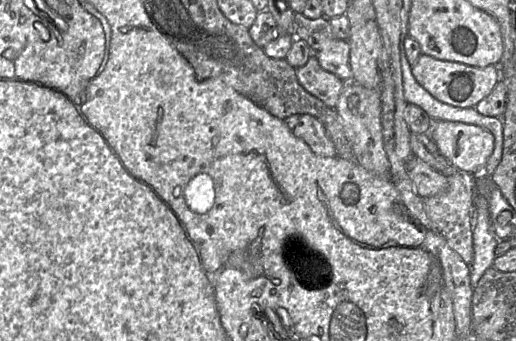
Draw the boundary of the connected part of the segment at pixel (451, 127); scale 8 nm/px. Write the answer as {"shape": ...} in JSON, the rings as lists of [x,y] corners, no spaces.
{"shape":[[[432,120],[429,135],[454,169],[472,175],[484,171],[494,147],[491,132],[463,122]]]}

